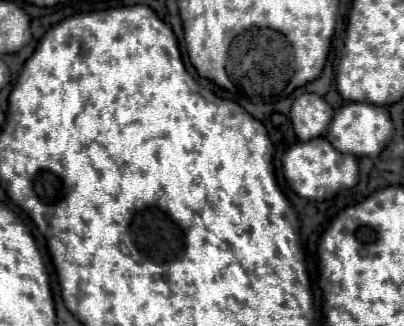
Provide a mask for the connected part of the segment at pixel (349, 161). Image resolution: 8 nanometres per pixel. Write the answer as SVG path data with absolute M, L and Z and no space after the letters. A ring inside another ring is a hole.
M314 138L310 142L296 142L290 146L282 158L284 178L290 188L308 200L328 200L336 196L340 190L352 188L358 182L358 158L352 154L342 154L330 146L326 138Z

